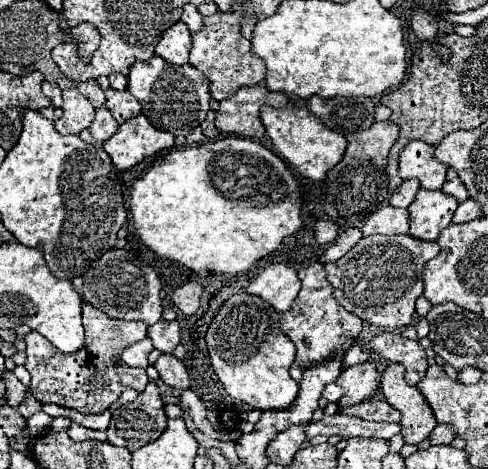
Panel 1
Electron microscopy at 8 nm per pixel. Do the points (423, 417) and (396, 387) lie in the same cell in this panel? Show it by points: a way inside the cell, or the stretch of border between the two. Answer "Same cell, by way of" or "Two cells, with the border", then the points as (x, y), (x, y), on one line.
Same cell, by way of (407, 404)

